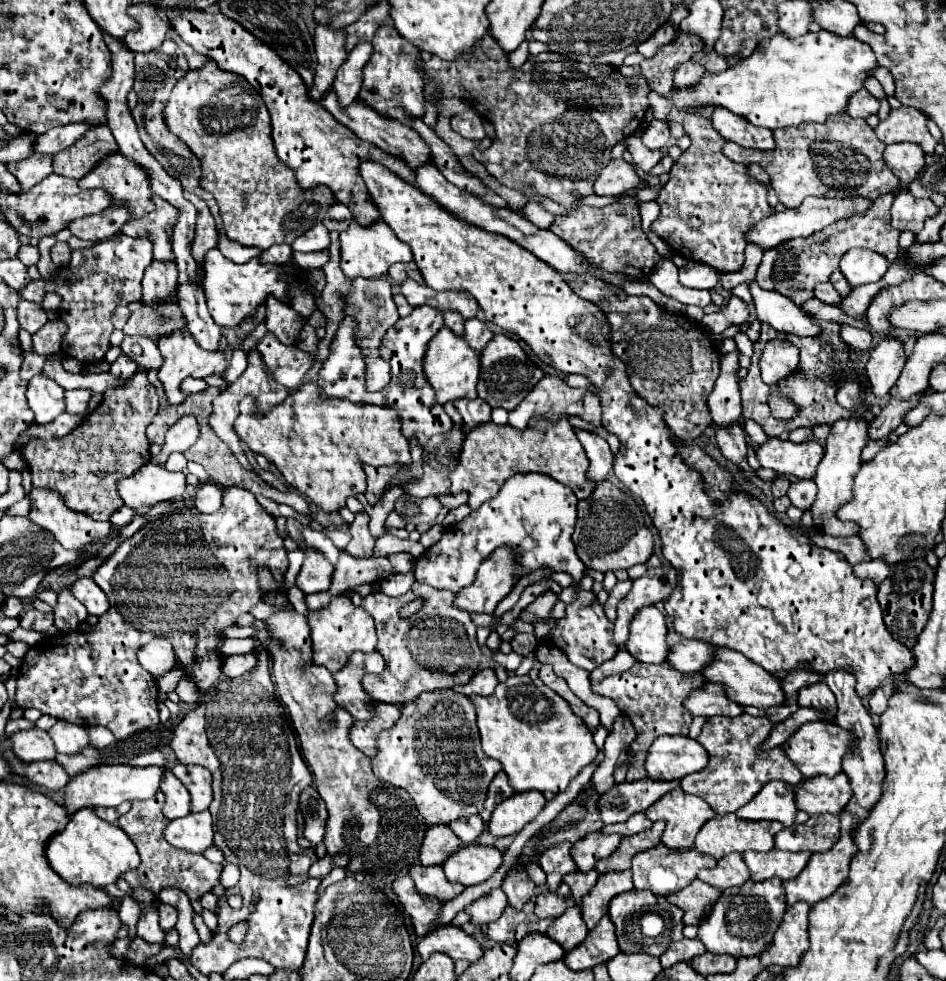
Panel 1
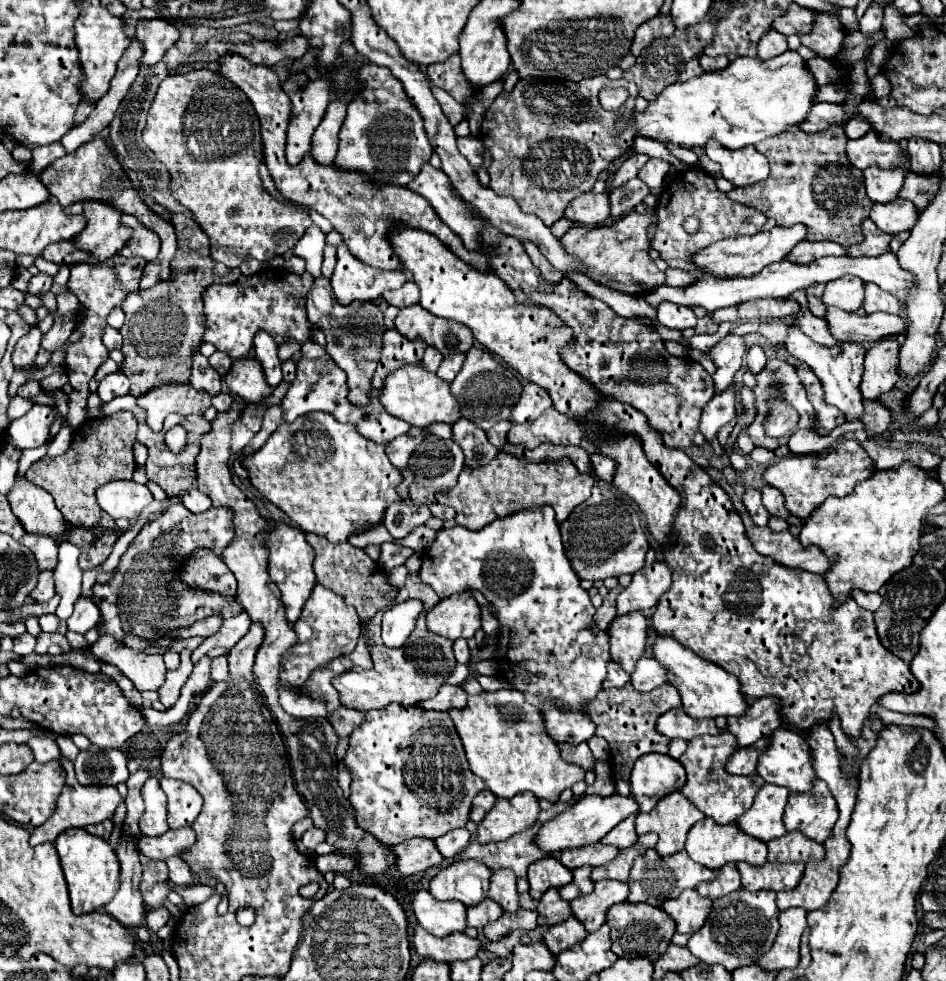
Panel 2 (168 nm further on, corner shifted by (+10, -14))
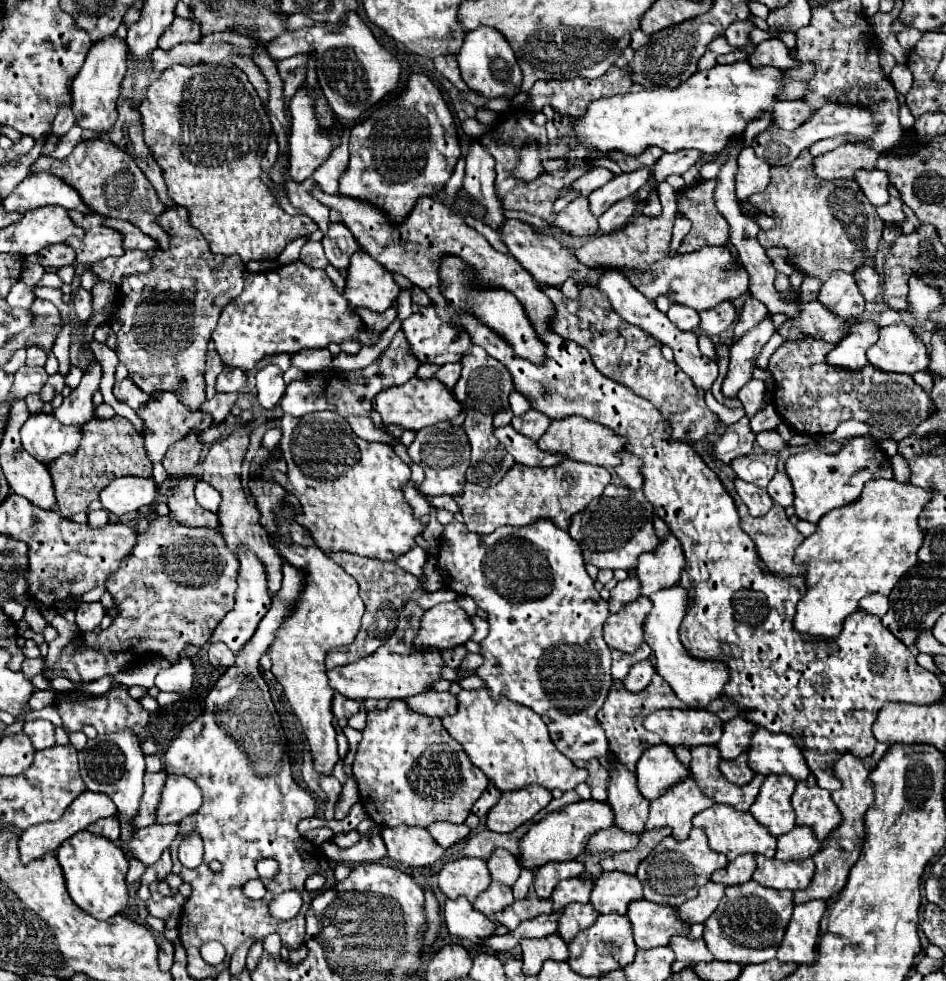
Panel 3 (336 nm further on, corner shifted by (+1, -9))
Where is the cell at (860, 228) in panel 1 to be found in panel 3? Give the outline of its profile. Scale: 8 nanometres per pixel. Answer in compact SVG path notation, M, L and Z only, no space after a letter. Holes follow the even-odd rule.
M722 301L718 307L700 313L700 329L706 335L718 335L736 321L736 315L736 305L732 301Z

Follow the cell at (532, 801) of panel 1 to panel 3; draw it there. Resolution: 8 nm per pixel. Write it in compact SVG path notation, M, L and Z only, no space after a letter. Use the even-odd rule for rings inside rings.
M530 785L522 791L502 793L502 799L486 817L486 827L494 833L510 833L530 821L552 801L552 793L544 787Z

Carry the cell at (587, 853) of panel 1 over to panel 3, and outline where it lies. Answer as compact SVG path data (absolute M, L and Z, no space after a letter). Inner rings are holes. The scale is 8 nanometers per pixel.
M610 827L606 831L598 831L590 837L586 845L586 853L598 855L598 853L622 853L630 851L638 845L636 835L626 835L624 831L618 831L618 827Z

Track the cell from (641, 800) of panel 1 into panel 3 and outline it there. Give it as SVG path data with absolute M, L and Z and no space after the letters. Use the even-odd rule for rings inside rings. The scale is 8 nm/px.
M588 799L588 801L578 801L578 803L572 803L560 811L552 811L548 813L542 821L534 823L530 827L530 831L524 835L522 843L520 843L520 853L522 853L522 865L526 869L536 869L548 861L570 861L570 859L576 859L588 839L602 831L602 829L610 829L614 825L614 811L608 803L600 803L600 801L594 801L594 799Z

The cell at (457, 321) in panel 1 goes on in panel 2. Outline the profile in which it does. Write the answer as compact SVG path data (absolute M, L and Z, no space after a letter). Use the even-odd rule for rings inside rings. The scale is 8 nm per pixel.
M427 348L427 350L425 350L425 356L423 356L423 360L421 360L421 364L423 364L423 368L425 368L427 372L435 372L435 370L439 368L441 360L443 360L443 356L441 356L437 350Z

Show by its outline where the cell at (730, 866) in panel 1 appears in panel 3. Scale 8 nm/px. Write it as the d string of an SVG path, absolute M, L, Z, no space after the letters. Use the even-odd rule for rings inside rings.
M740 855L738 859L730 861L724 869L718 869L712 875L712 881L722 885L742 885L752 879L752 873L754 873L754 855Z

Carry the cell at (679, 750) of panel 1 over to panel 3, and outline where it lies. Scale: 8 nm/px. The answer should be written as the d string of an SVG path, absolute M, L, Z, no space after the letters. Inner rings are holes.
M654 745L644 751L644 755L636 763L636 779L642 795L652 801L658 799L664 791L668 791L678 781L688 779L688 767L682 765L672 747Z

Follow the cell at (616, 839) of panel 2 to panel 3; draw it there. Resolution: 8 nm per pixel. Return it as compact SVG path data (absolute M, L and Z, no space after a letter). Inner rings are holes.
M614 757L612 761L614 767L610 769L612 783L608 787L608 803L616 815L614 825L626 833L642 835L642 831L646 831L644 825L648 819L650 801L640 793L636 777L630 775L626 769L622 769Z

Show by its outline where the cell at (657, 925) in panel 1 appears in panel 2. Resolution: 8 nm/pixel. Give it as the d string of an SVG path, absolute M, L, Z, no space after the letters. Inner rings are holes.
M621 902L609 910L607 924L611 928L611 950L619 958L651 958L655 962L667 950L671 936L675 934L673 918L661 908L653 908L651 904Z

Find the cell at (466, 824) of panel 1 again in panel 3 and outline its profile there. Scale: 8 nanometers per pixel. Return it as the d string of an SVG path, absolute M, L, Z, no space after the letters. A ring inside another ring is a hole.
M432 823L428 827L430 835L436 839L438 845L442 845L444 849L452 847L454 843L466 839L470 835L470 827L466 825L452 825L452 823Z

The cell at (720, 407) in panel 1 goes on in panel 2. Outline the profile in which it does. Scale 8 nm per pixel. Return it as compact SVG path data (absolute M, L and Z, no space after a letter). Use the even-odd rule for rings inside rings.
M727 334L717 346L711 348L709 358L717 366L717 372L713 376L717 392L725 390L733 382L733 376L737 374L737 370L743 364L745 352L747 352L745 338L737 336L737 334Z

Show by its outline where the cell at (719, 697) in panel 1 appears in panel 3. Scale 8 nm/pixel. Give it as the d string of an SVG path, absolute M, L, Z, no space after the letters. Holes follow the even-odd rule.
M662 709L646 717L646 729L660 735L670 747L694 747L698 743L716 745L722 737L722 725L718 715L694 709Z

